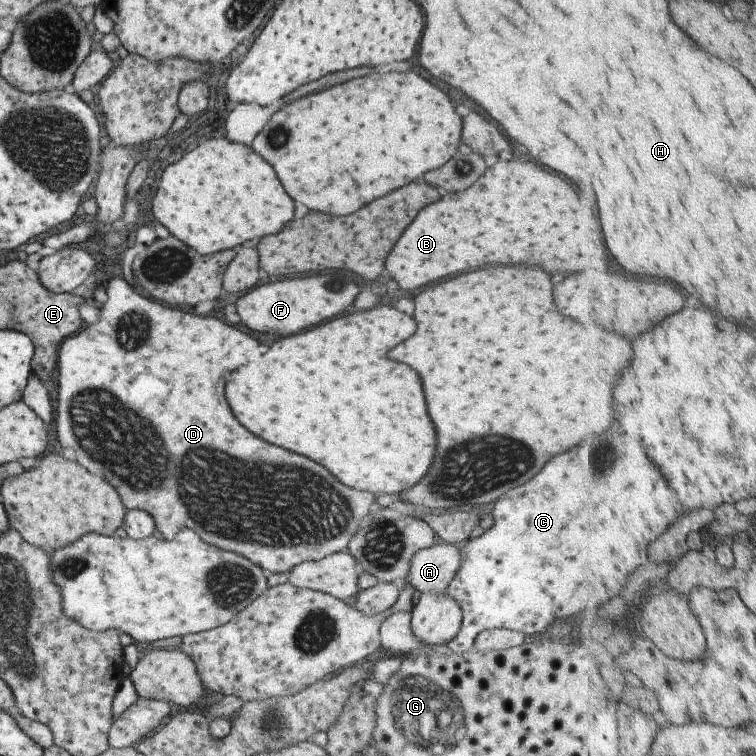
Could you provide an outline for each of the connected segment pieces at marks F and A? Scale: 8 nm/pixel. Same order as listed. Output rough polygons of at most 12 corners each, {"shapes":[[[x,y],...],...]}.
{"shapes":[[[355,274],[267,282],[234,304],[249,330],[289,336],[345,312]],[[438,540],[414,552],[403,581],[421,595],[445,592],[459,546]]]}

